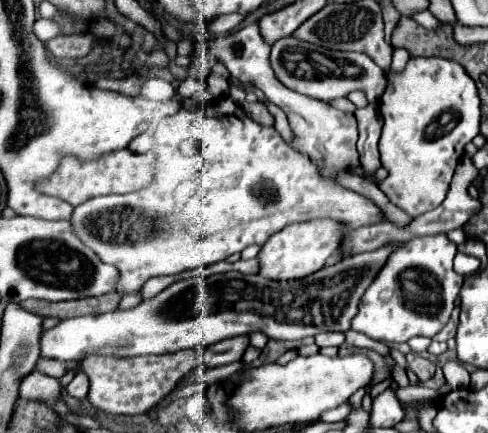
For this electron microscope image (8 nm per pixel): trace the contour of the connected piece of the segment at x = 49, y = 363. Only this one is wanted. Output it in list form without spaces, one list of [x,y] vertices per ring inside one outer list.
[[[40,358],[36,368],[48,376],[54,376],[54,378],[62,378],[66,370],[80,370],[80,364],[78,362],[56,362],[56,360],[48,360],[48,358]]]

